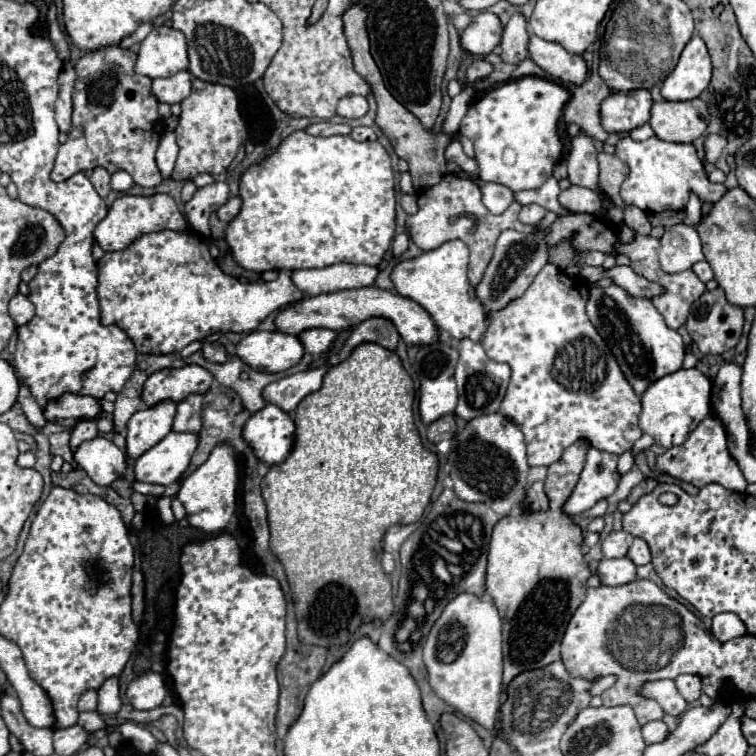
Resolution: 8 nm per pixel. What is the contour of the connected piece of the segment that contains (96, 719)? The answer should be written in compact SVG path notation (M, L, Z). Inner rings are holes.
M82 712L80 718L78 718L78 724L80 724L88 734L94 734L96 730L106 728L106 722L100 718L98 712Z

